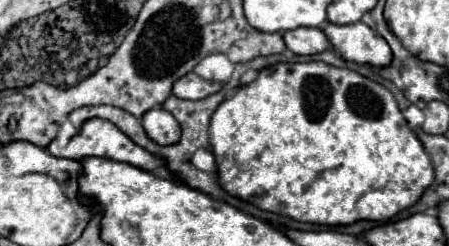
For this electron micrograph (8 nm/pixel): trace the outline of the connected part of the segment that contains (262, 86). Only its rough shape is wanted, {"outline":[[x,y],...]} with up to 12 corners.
{"outline":[[259,69],[211,117],[219,185],[315,225],[387,221],[433,165],[391,91]]}

